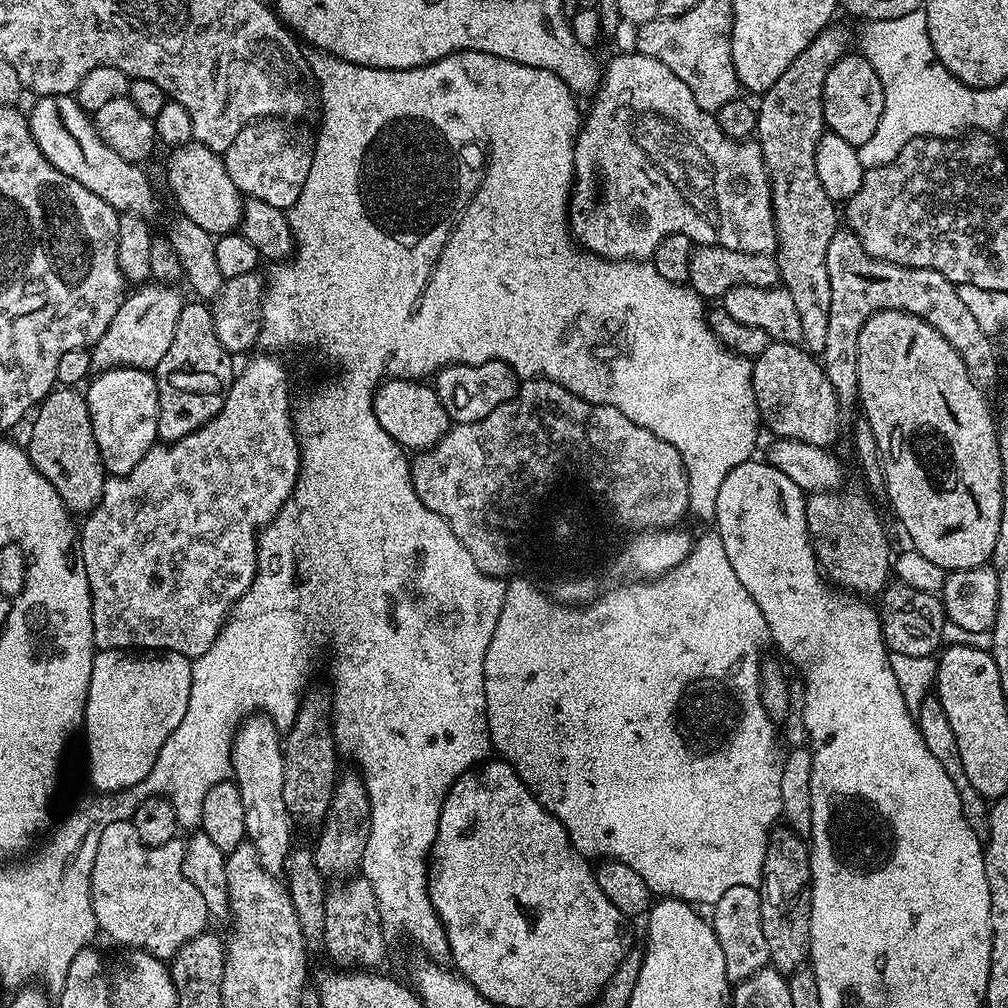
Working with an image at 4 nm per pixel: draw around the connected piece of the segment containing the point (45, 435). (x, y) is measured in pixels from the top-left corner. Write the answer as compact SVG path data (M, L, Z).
M72 386L53 388L35 409L32 425L34 435L26 451L38 474L58 490L59 499L69 512L91 512L102 498L106 473L100 460L98 442L94 442L94 426L90 422L85 393Z

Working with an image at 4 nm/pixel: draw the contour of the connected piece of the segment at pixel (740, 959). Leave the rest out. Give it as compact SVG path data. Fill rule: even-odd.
M734 886L718 898L716 904L711 905L710 923L714 934L718 938L718 946L722 946L722 955L726 961L726 978L733 985L741 984L752 974L758 974L758 970L769 967L768 951L766 950L766 934L762 934L762 906L760 905L760 893L750 886Z

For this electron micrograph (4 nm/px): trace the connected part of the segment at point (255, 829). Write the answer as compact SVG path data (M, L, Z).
M257 714L249 716L232 737L232 776L242 794L242 810L246 810L246 840L254 846L259 854L262 866L270 875L279 877L285 871L288 856L292 853L292 827L294 821L290 810L286 810L286 798L282 798L282 782L284 781L284 750L282 732L269 716Z

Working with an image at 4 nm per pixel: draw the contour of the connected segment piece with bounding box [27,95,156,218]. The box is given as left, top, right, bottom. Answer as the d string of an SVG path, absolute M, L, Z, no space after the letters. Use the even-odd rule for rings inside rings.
M75 95L41 96L35 101L32 112L27 113L28 129L32 131L38 150L62 174L82 182L90 194L98 194L102 202L109 204L117 214L129 212L135 216L152 218L156 212L156 192L148 181L141 165L126 162L114 154L96 132L93 117L78 106Z

